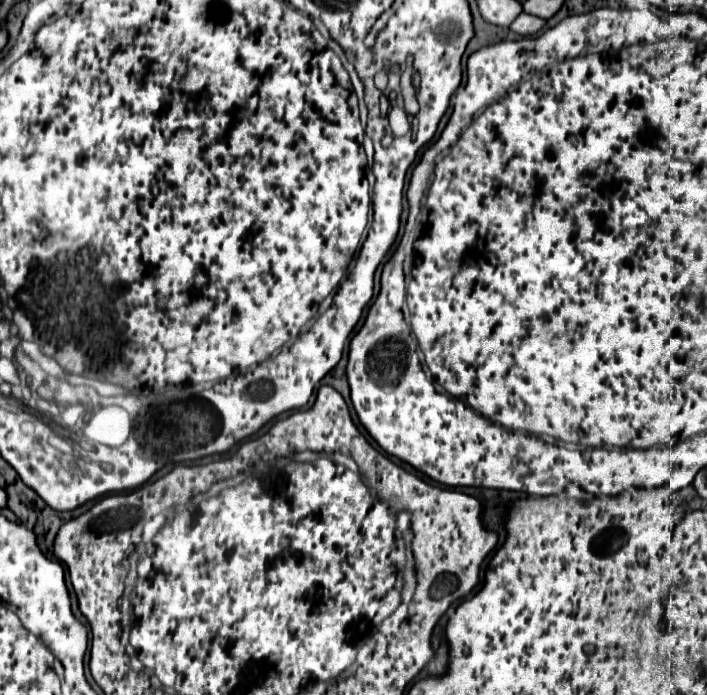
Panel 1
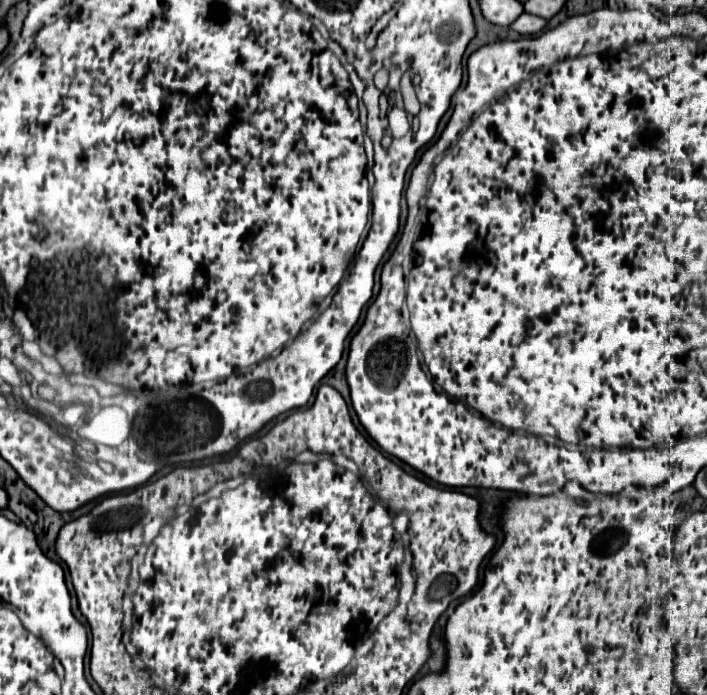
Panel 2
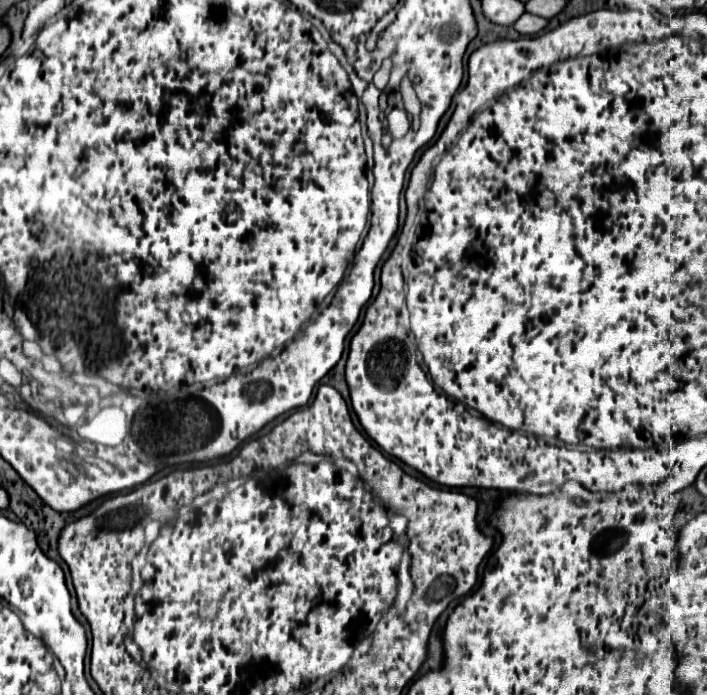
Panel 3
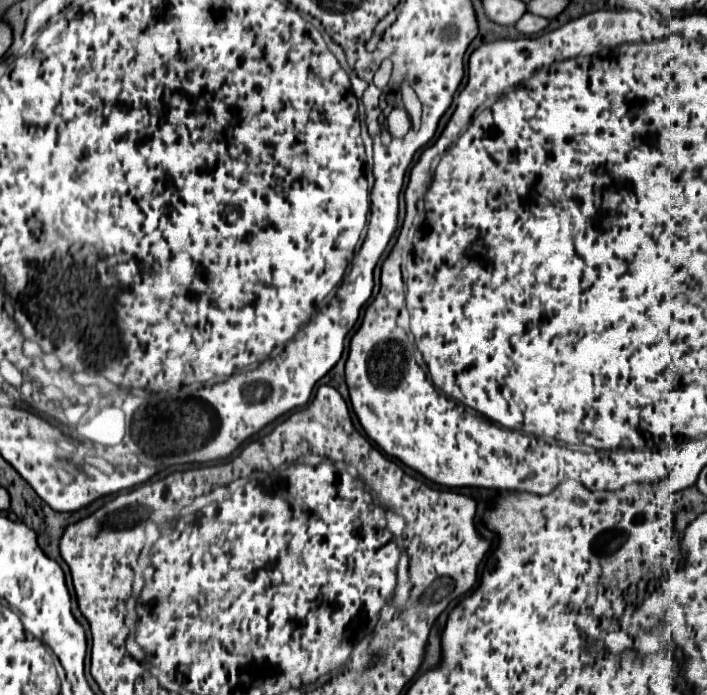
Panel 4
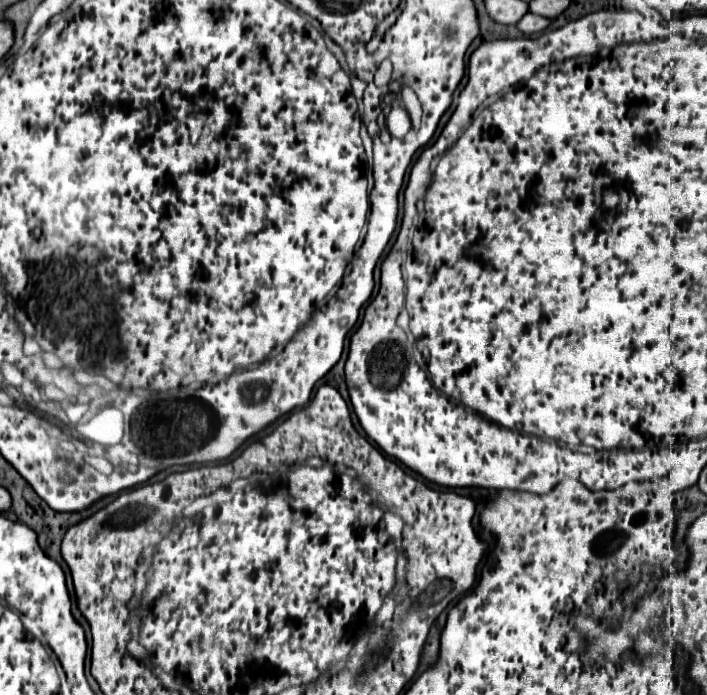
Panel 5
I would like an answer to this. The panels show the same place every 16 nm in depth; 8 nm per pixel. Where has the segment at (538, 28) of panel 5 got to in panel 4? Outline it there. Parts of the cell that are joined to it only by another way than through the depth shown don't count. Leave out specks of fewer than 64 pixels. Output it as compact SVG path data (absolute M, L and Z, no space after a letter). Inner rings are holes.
M526 12L526 16L522 16L518 22L516 22L516 28L522 32L522 34L536 34L536 32L542 32L546 26L550 24L550 20L546 18L540 18L536 14L530 14Z

